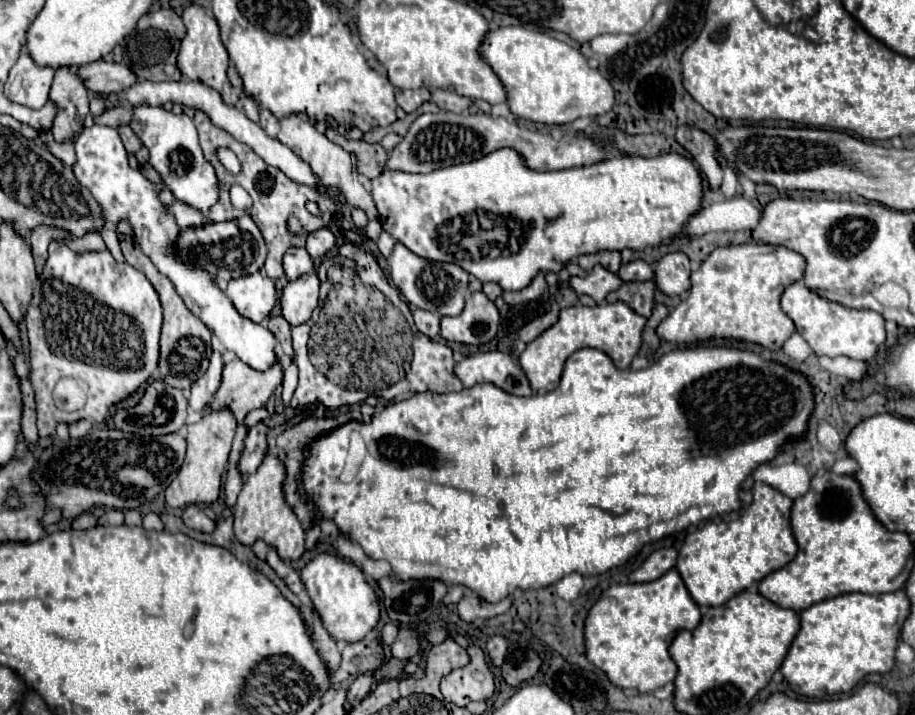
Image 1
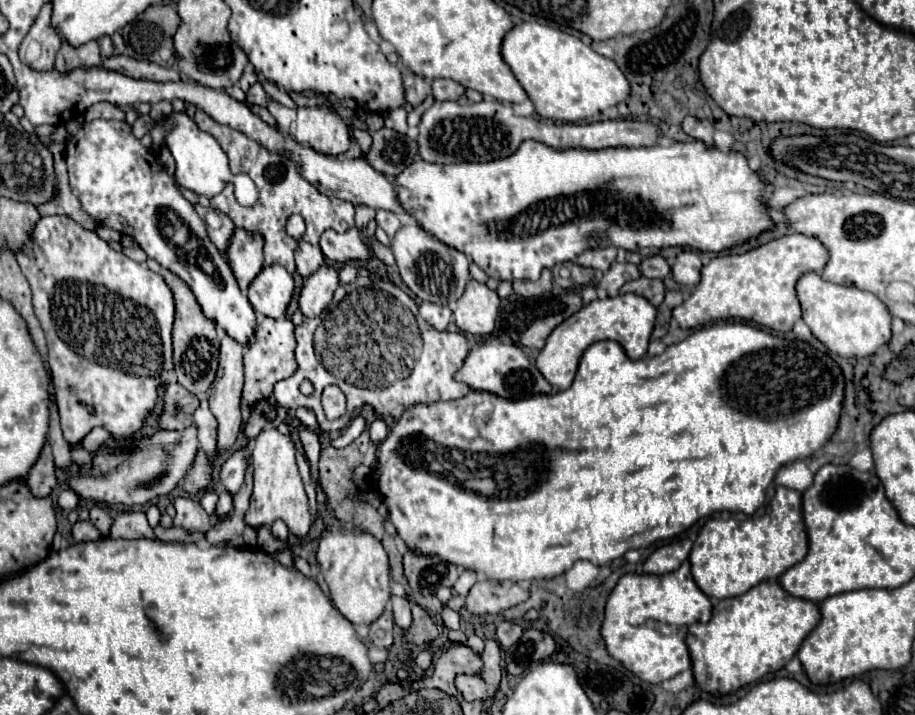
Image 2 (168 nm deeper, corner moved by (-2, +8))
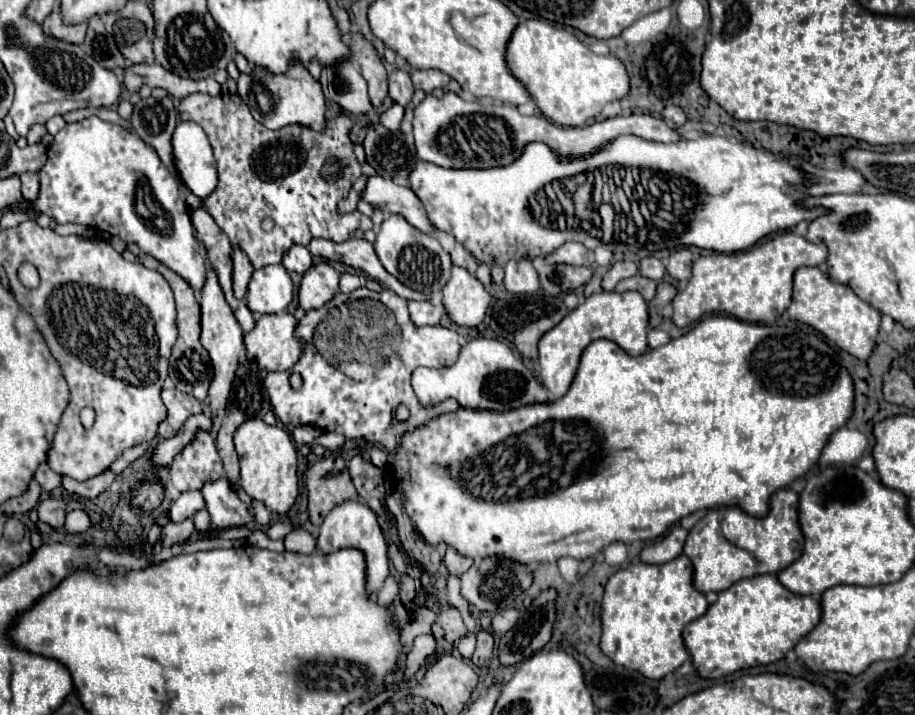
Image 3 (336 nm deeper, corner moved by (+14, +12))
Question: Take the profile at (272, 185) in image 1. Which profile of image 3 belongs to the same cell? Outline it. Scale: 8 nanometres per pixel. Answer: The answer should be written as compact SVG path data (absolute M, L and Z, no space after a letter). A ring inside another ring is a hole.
M196 92L180 100L178 116L204 128L218 164L218 186L202 204L230 242L246 252L254 268L278 264L292 244L306 246L312 238L344 242L358 228L372 228L372 220L358 210L344 216L336 210L338 200L346 198L352 184L362 176L348 136L352 122L346 114L330 118L324 132L314 132L304 126L268 130L252 118L238 94L224 92L208 96ZM328 160L336 160L342 168L336 180L326 180L320 174ZM264 216L274 220L270 232L260 228Z

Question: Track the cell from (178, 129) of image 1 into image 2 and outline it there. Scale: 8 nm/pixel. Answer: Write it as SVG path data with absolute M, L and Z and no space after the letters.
M176 112L174 122L176 122L176 128L166 136L166 146L170 148L176 160L176 180L182 188L188 188L196 192L198 196L210 200L216 194L220 194L228 182L232 182L232 172L228 168L228 156L220 148L218 140L212 134L202 132L188 114Z

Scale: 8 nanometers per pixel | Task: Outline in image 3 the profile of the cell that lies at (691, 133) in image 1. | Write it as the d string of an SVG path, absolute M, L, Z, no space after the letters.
M668 106L664 112L662 112L664 120L670 124L670 126L684 126L686 122L686 114L682 112L682 108L678 106Z

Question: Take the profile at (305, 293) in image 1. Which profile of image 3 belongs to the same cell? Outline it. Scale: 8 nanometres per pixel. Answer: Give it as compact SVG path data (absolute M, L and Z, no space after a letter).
M326 262L314 264L302 274L298 288L298 304L302 310L314 310L326 304L338 290L338 272Z

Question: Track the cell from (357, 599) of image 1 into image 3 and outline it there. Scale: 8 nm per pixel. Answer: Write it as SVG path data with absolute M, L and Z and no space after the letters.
M350 500L350 502L336 506L324 518L324 522L318 530L318 538L316 538L318 554L332 554L332 552L338 552L342 548L356 548L364 554L364 558L366 558L366 594L368 596L376 594L390 574L388 558L386 558L386 542L384 542L384 536L382 536L382 530L378 526L374 512L362 502Z

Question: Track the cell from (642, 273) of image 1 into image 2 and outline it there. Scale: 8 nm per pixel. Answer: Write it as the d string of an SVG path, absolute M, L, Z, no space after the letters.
M652 256L652 258L646 258L640 264L640 270L642 270L642 274L646 278L660 278L660 280L664 280L670 274L670 264L662 256Z

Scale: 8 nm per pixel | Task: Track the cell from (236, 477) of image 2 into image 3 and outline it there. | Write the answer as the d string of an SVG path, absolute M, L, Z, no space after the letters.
M218 478L216 482L206 482L202 486L202 496L206 500L206 510L212 516L212 528L222 530L230 526L244 526L252 520L244 502L230 490L226 478Z

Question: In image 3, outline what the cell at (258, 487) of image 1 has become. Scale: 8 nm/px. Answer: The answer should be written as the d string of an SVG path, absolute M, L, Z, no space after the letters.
M254 418L244 422L234 436L238 460L240 460L240 486L252 498L262 502L268 510L276 514L286 514L298 496L296 478L296 448L290 434L278 426L268 426Z

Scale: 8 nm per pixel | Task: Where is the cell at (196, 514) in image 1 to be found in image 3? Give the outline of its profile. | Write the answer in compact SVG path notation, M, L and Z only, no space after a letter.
M186 518L182 522L168 522L164 528L162 528L162 542L164 546L172 546L176 542L184 542L192 536L194 532L194 524L192 524L192 518Z

